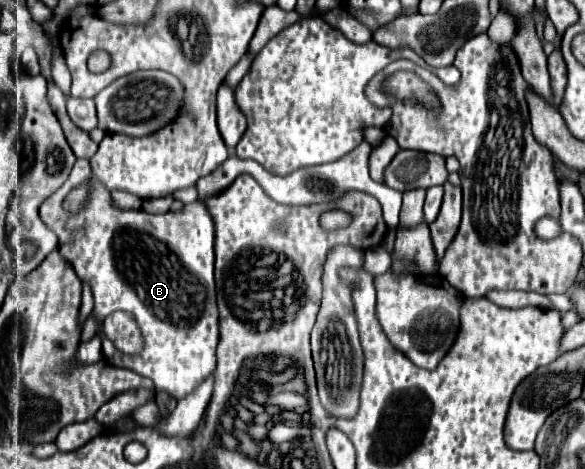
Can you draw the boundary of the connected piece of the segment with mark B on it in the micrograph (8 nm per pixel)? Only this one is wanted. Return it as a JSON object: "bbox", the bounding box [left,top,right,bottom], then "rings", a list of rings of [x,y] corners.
{"bbox":[40,160,218,400],"rings":[[[76,160],[74,168],[72,168],[72,172],[70,172],[70,178],[62,184],[62,188],[60,188],[58,192],[54,192],[54,194],[42,204],[42,208],[40,208],[40,218],[42,218],[42,222],[58,236],[58,252],[60,252],[60,256],[62,256],[64,260],[68,260],[68,262],[74,266],[78,278],[80,278],[82,282],[86,282],[86,284],[92,288],[92,294],[94,294],[94,312],[92,312],[92,314],[94,314],[94,318],[108,318],[112,312],[118,312],[118,310],[122,310],[122,312],[132,312],[134,318],[136,318],[136,324],[138,324],[140,334],[142,334],[142,340],[144,340],[142,350],[140,350],[138,354],[132,354],[132,356],[130,356],[130,354],[124,354],[124,352],[116,350],[116,346],[110,344],[108,338],[102,338],[102,352],[104,352],[104,358],[106,358],[112,366],[128,368],[128,370],[132,370],[132,372],[136,372],[136,374],[140,374],[140,376],[150,378],[150,380],[154,382],[156,390],[162,390],[162,392],[166,392],[166,394],[170,394],[172,398],[180,400],[180,398],[184,398],[186,394],[190,394],[190,392],[192,392],[208,374],[212,374],[214,368],[216,368],[218,310],[216,310],[216,292],[214,292],[214,220],[212,220],[208,208],[206,208],[202,202],[186,204],[180,212],[168,212],[168,214],[164,214],[164,216],[152,216],[152,214],[148,214],[148,212],[144,212],[144,210],[124,210],[124,208],[118,208],[118,206],[112,206],[112,204],[90,204],[90,206],[88,206],[86,210],[81,211],[81,213],[67,213],[62,206],[66,194],[68,194],[74,186],[82,184],[84,180],[88,180],[90,176],[92,176],[90,162],[88,162],[88,160]]]}

